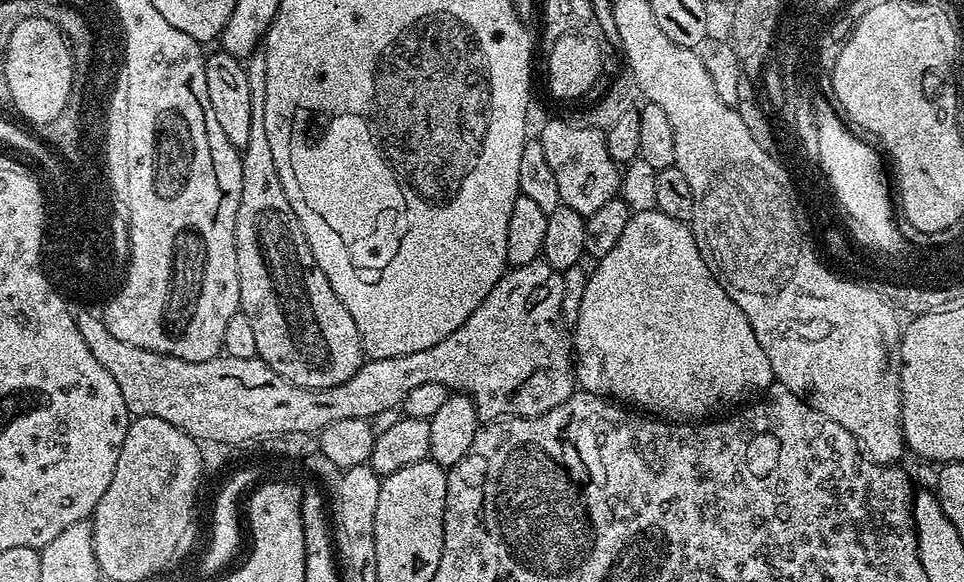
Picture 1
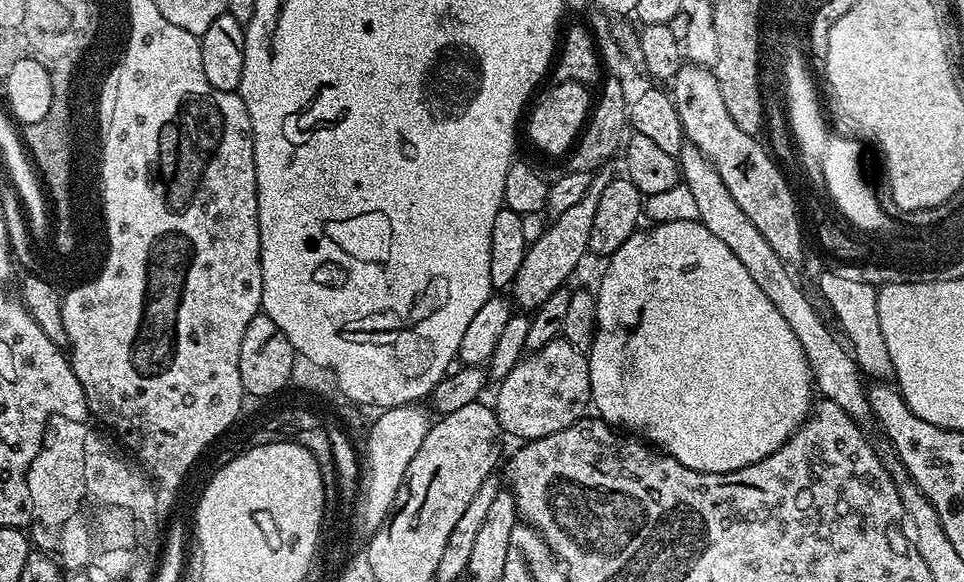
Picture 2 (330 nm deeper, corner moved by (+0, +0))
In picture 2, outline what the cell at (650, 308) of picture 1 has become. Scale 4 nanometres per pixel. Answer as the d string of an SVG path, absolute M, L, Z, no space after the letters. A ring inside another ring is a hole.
M699 219L666 222L665 224L653 223L648 226L648 229L646 228L633 232L630 238L626 238L626 242L622 242L622 246L618 246L618 250L613 256L607 257L608 269L605 270L604 277L600 280L600 289L595 289L594 292L596 297L596 337L592 343L592 349L586 354L588 369L590 370L590 390L592 391L591 407L600 411L597 412L599 419L603 420L605 424L613 425L625 433L635 434L641 441L655 446L665 456L673 456L675 460L682 462L682 466L690 466L690 470L698 470L699 472L737 472L739 468L756 464L762 458L774 454L774 450L781 448L796 433L796 429L799 428L801 422L812 411L814 407L814 381L812 379L812 370L808 367L808 359L798 342L798 338L794 338L794 330L790 330L786 318L782 318L782 314L778 314L778 310L774 310L774 302L770 302L770 298L766 298L766 294L762 294L762 286L758 286L758 282L754 282L754 278L750 278L746 266L742 266L742 262L738 262L738 258L734 258L730 246L726 246L726 242L721 242L719 238L714 238L714 234L710 234L710 230L706 230L706 226L700 223Z

